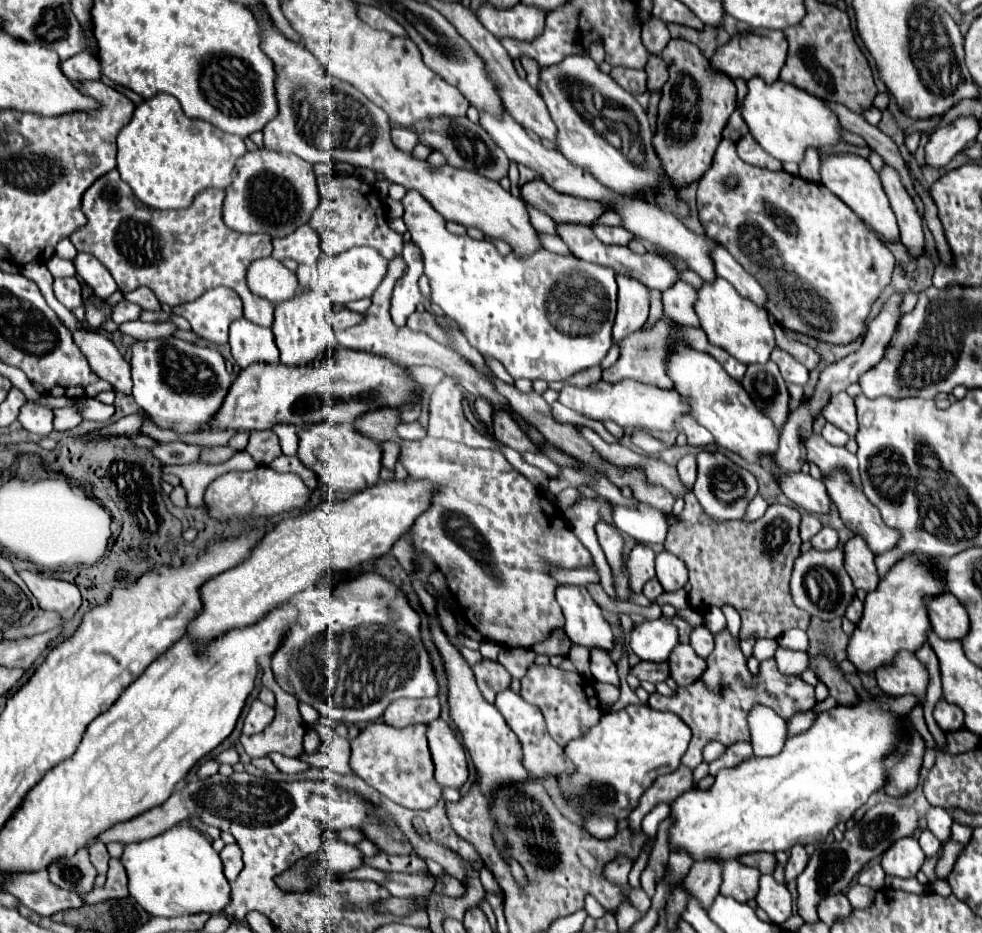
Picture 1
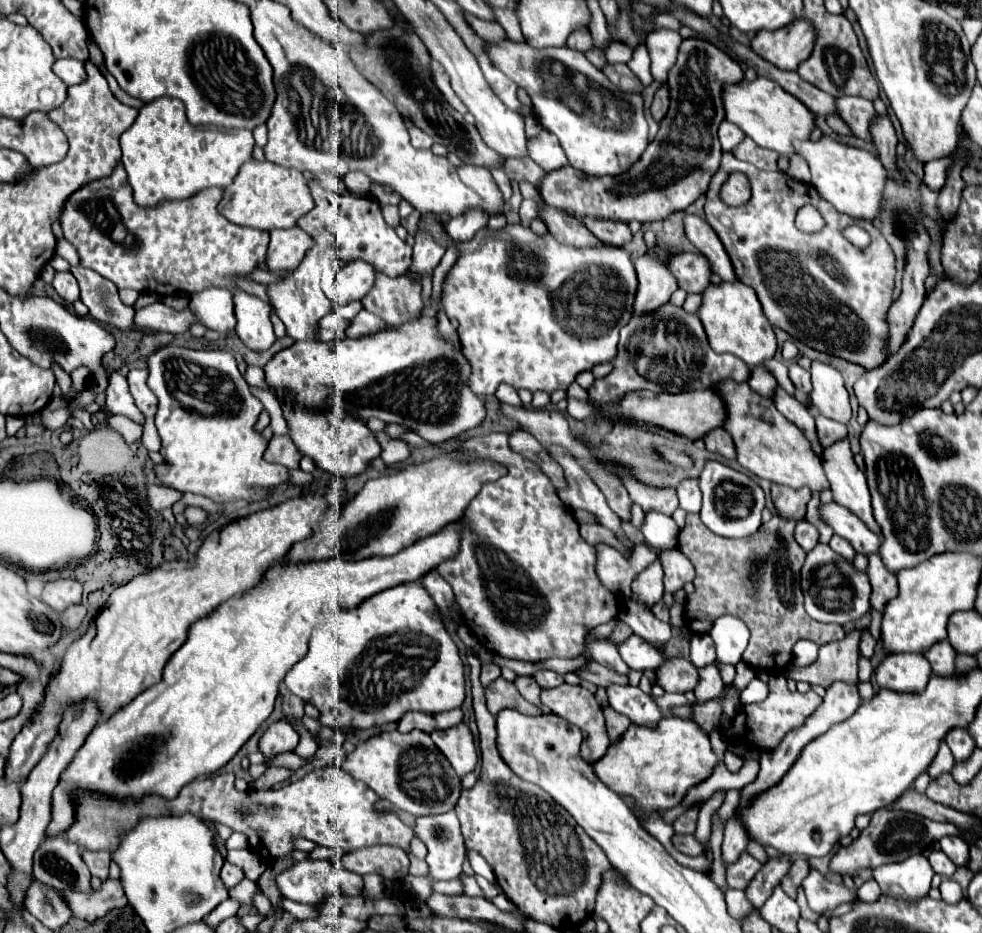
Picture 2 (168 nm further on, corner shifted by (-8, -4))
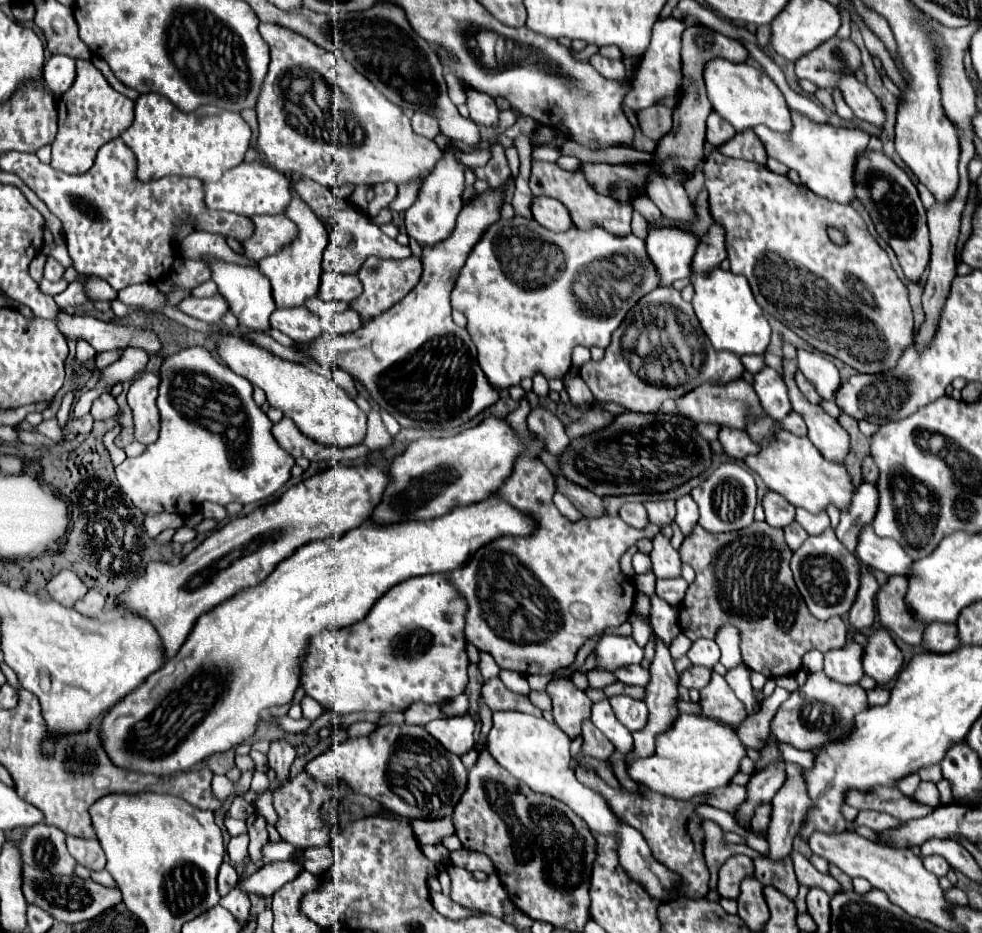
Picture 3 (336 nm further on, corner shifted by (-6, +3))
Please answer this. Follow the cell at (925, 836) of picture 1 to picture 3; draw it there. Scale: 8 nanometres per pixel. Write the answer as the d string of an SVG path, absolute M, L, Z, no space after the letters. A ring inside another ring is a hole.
M930 855L930 857L924 857L922 861L924 861L924 867L928 871L932 871L936 877L944 877L950 871L948 861L944 857L940 857L940 855Z

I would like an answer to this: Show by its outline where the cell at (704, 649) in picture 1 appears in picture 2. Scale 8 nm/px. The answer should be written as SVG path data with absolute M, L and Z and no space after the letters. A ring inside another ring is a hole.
M692 636L690 660L696 668L704 668L716 662L716 648L710 636Z

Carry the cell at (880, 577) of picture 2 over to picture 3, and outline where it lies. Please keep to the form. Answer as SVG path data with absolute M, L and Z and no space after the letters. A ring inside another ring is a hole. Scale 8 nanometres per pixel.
M890 575L888 581L876 593L876 609L884 629L896 633L910 645L922 643L924 625L916 623L904 605L906 579L902 575Z

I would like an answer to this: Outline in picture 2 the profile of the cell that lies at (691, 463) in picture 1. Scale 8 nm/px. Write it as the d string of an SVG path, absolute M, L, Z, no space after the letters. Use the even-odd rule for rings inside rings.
M684 480L678 486L678 500L680 500L680 508L684 512L698 512L700 510L700 488L698 488L698 480Z

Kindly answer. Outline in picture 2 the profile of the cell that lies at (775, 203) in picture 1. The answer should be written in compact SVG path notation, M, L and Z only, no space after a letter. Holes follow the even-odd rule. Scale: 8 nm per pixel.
M724 154L724 162L722 162L720 170L712 176L710 188L706 192L704 212L706 212L706 222L714 228L720 242L724 244L724 250L728 252L728 256L732 260L736 280L744 282L746 286L752 286L756 290L756 296L762 304L762 312L768 318L768 322L772 326L786 330L798 342L802 342L818 352L826 352L830 356L838 356L848 362L854 362L866 370L874 370L876 366L882 366L886 362L886 358L890 356L888 354L886 314L892 304L896 268L894 268L894 254L892 254L888 242L884 240L884 236L880 234L880 230L874 228L870 220L852 220L850 216L840 214L840 212L836 218L836 210L824 198L818 196L818 192L812 184L796 182L792 176L788 178L780 170L764 172L764 170L756 170L750 164L738 166L738 162L726 160L726 158L728 156ZM738 170L748 176L750 188L752 188L752 198L746 204L734 208L734 206L722 204L720 188L728 180L728 176ZM806 202L812 204L826 220L826 228L816 234L804 234L794 224L796 212ZM850 224L858 224L864 230L868 230L868 234L872 236L872 242L868 248L860 250L860 248L852 246L840 234L840 230Z

